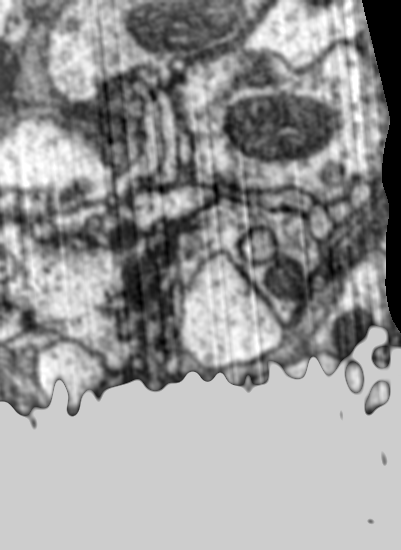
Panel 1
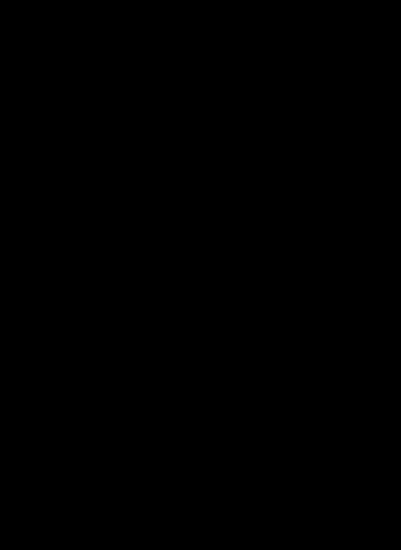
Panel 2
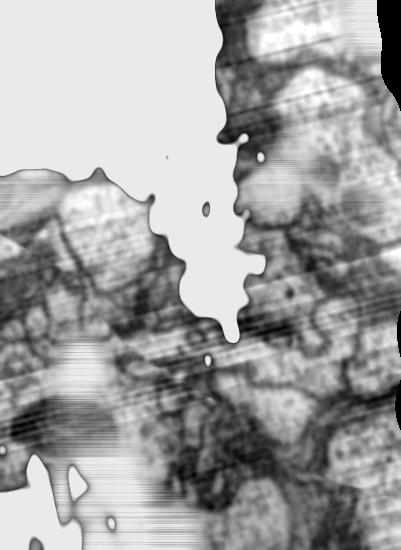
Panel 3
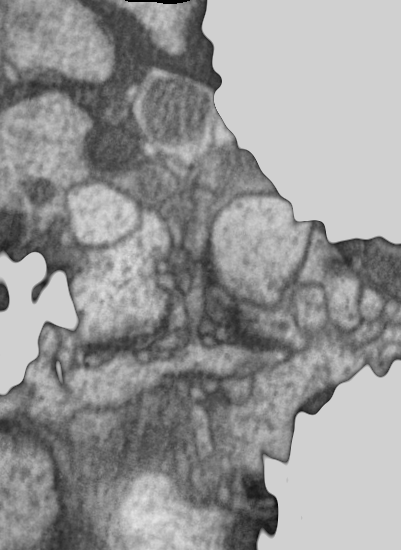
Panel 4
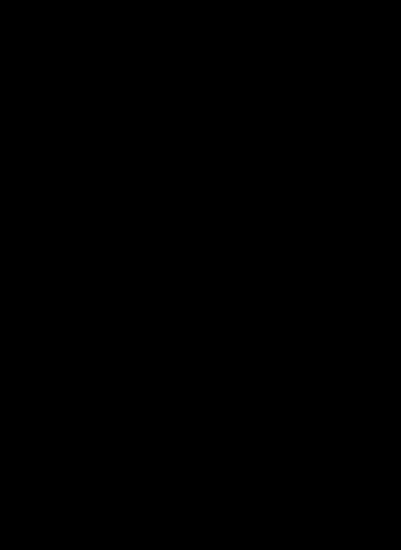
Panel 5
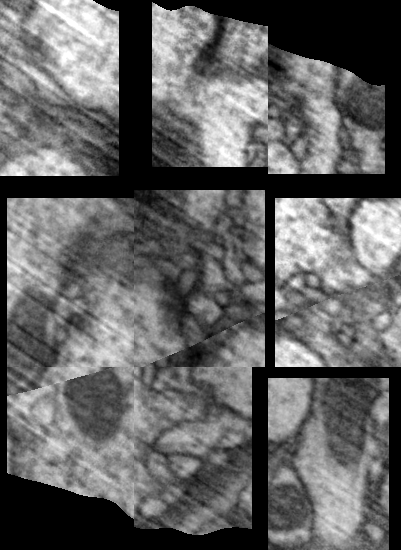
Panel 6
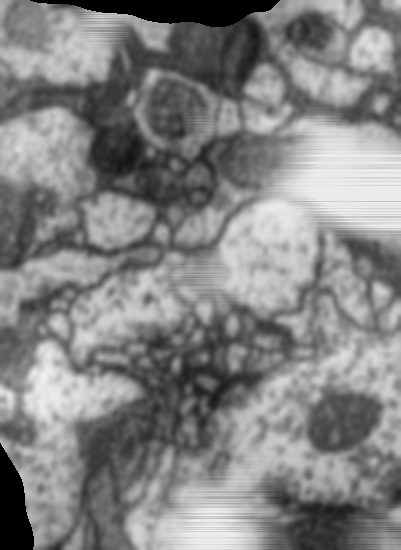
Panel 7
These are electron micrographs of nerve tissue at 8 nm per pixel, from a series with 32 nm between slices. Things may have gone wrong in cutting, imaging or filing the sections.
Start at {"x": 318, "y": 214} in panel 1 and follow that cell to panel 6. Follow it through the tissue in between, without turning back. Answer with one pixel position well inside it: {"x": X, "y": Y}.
{"x": 184, "y": 466}

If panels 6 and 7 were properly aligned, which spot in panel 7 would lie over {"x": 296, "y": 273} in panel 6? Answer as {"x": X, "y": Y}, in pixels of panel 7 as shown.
{"x": 173, "y": 292}

